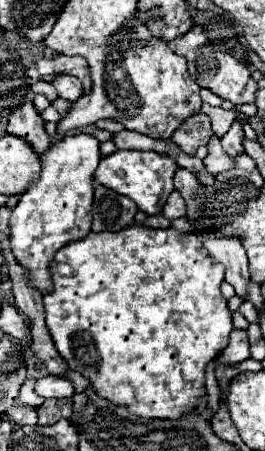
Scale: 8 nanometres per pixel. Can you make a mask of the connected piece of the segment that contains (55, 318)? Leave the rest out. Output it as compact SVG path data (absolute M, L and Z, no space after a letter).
M133 225L133 227L123 229L123 231L117 231L117 233L111 233L111 231L89 233L85 239L65 245L65 247L55 255L55 261L53 261L53 265L51 265L51 275L53 275L53 291L43 297L43 303L45 303L47 327L49 327L49 333L51 333L51 337L53 337L53 343L55 343L55 347L57 347L57 351L59 351L59 355L67 361L69 369L81 373L81 375L89 381L89 387L91 387L97 395L101 395L101 399L107 399L107 401L113 403L113 405L123 405L127 411L133 411L133 415L141 415L141 417L145 417L145 419L179 419L181 415L191 413L193 409L197 409L201 397L207 393L207 391L205 391L205 369L207 369L207 363L213 361L213 359L227 347L227 343L229 343L229 333L233 331L233 323L231 323L231 311L229 311L229 307L227 307L227 299L221 295L221 289L219 289L219 285L221 285L221 281L223 281L223 267L221 267L221 263L215 263L215 261L213 261L213 257L209 255L209 251L205 251L203 243L201 243L193 233L179 233L179 231L173 229L173 227L169 227L169 229L147 229L147 227L143 227L143 225Z

